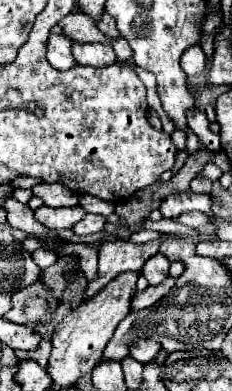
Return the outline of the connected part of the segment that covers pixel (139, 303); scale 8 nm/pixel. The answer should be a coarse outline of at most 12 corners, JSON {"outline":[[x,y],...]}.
{"outline":[[176,277],[138,291],[132,297],[132,311],[152,307],[176,285]]}

